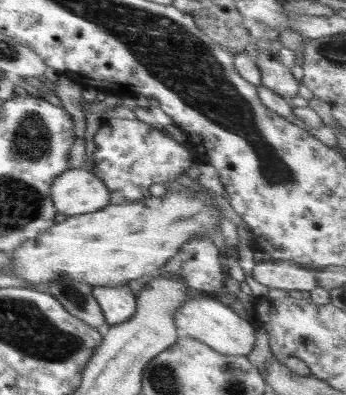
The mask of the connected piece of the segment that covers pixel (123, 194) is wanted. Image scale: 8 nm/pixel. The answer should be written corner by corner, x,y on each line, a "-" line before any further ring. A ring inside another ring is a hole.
137,119
102,120
99,129
93,136
96,146
93,152
95,163
91,172
105,182
109,190
109,205
135,202
149,198
151,184
165,184
177,176
187,174
193,159
186,148
176,142
165,131

